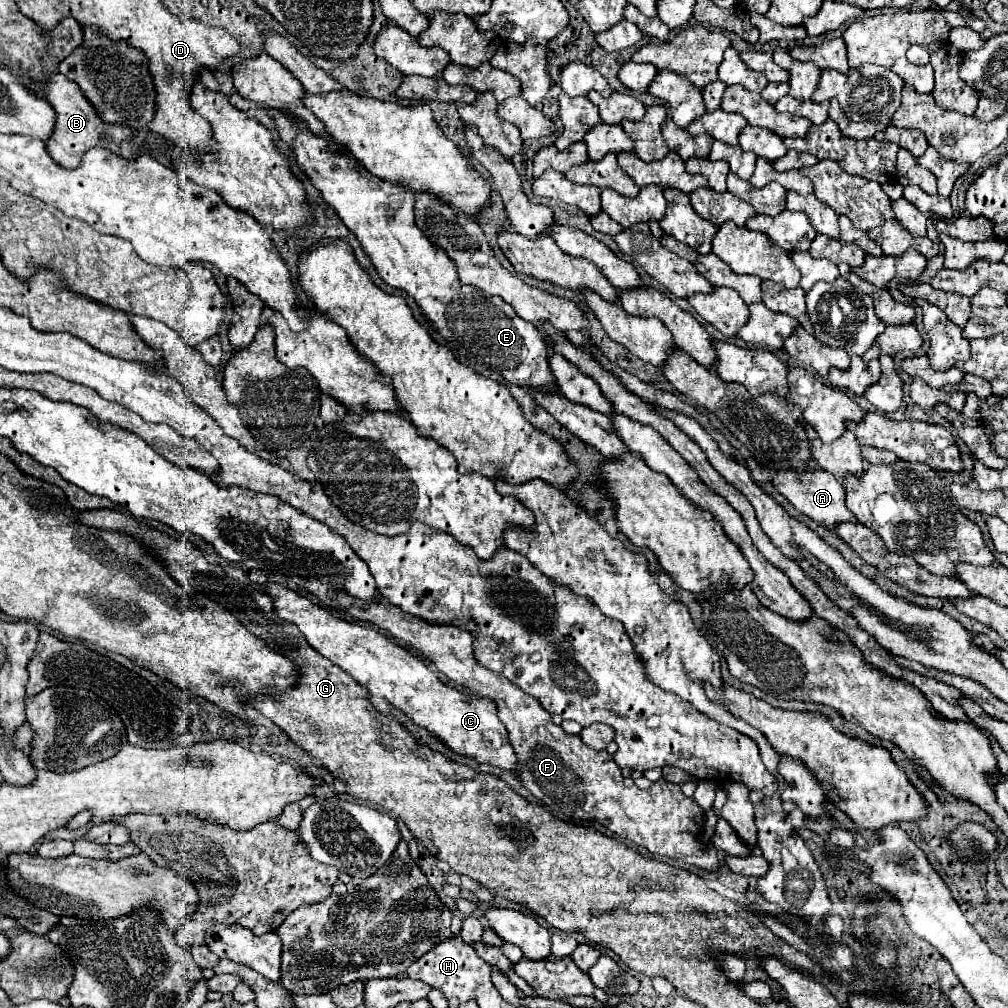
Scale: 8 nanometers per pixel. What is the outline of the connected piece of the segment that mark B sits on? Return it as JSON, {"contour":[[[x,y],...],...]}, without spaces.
{"contour":[[[52,73],[48,75],[48,85],[46,85],[46,99],[52,103],[54,111],[56,111],[56,129],[52,133],[52,137],[48,139],[48,153],[50,157],[66,167],[66,169],[74,169],[80,165],[82,155],[92,149],[92,147],[102,147],[102,149],[110,149],[112,153],[118,153],[118,157],[126,157],[128,161],[134,161],[134,157],[140,157],[142,153],[148,153],[148,149],[144,145],[134,145],[134,129],[130,129],[128,125],[110,125],[104,123],[98,117],[98,111],[92,107],[92,103],[84,97],[84,93],[78,89],[78,85],[70,79],[66,79],[62,73]]]}

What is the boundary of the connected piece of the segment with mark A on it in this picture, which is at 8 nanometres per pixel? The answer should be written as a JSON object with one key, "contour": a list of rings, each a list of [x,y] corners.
{"contour":[[[772,471],[772,485],[806,517],[812,521],[824,525],[824,527],[836,527],[838,523],[856,523],[856,517],[846,507],[846,491],[844,485],[832,477],[828,471],[810,471],[804,475],[798,475],[796,471]]]}

